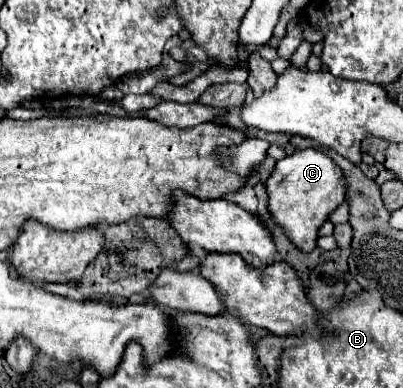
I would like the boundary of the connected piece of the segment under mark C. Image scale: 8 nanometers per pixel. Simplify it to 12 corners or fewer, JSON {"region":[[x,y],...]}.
{"region":[[318,149],[280,159],[270,213],[304,251],[348,181]]}

